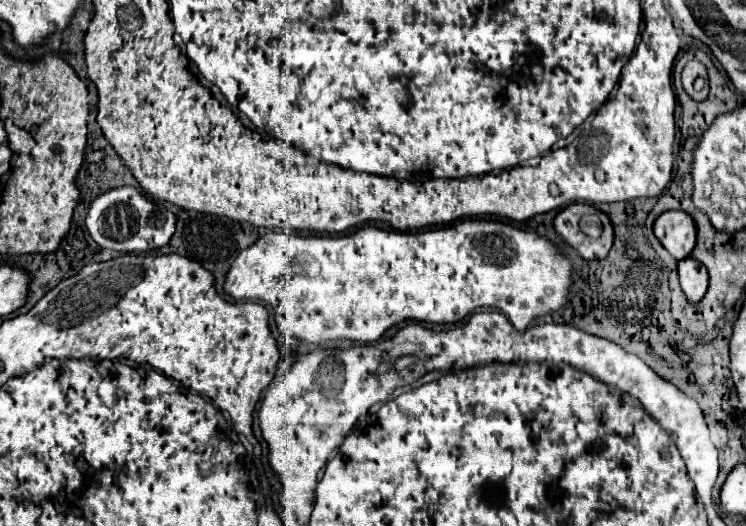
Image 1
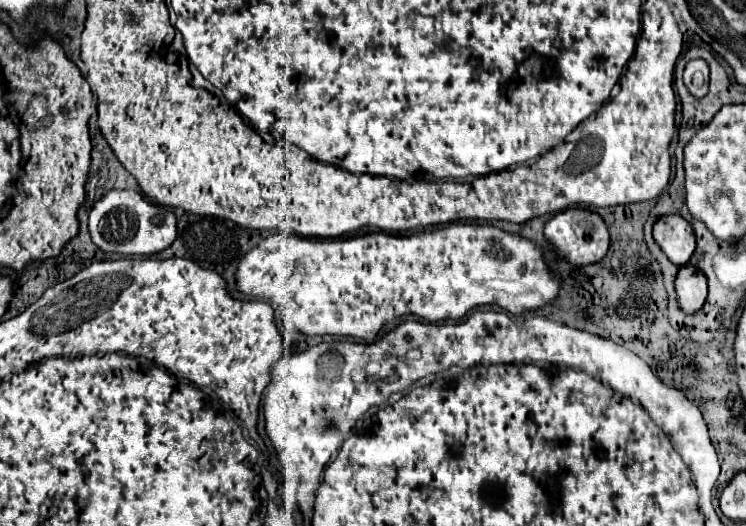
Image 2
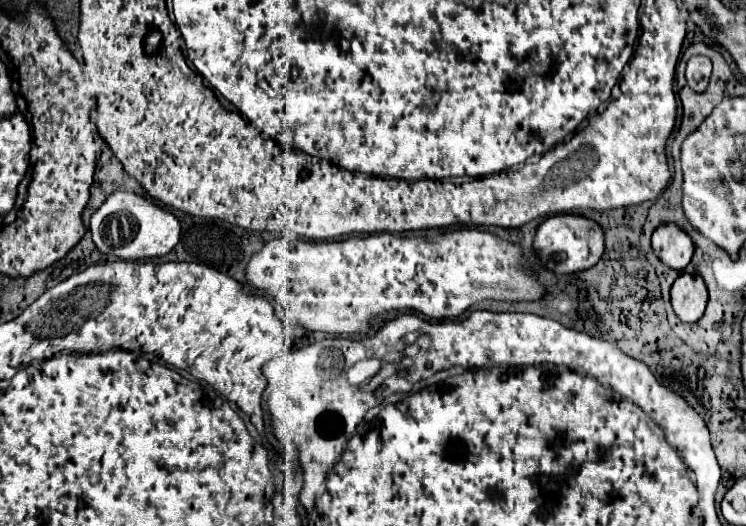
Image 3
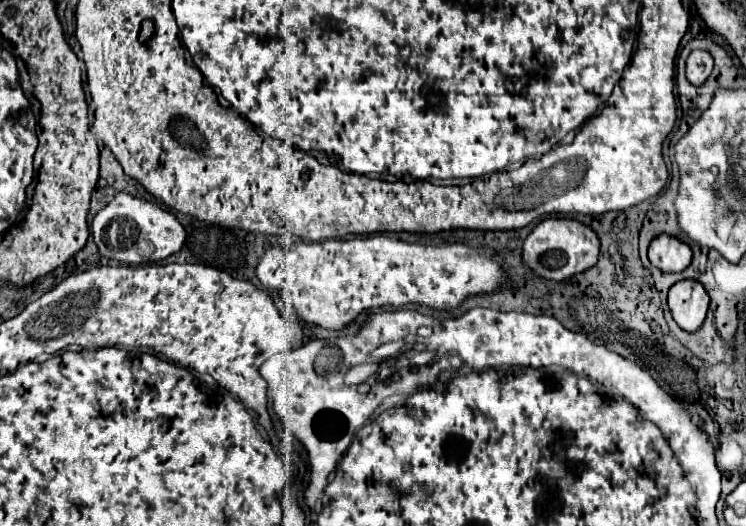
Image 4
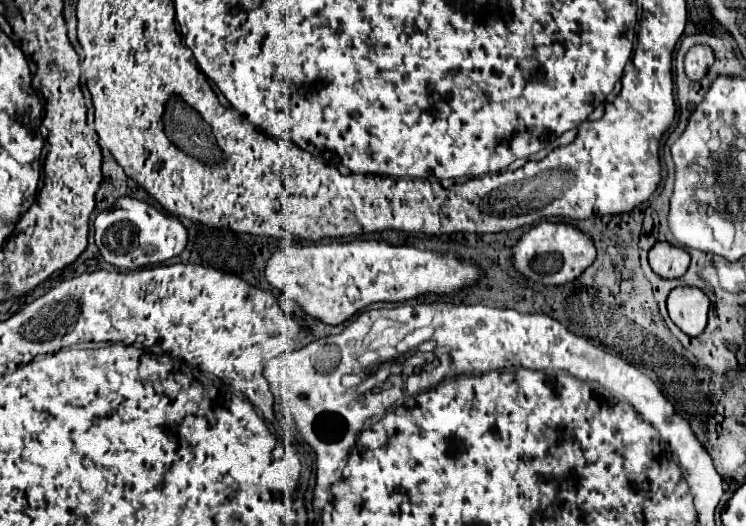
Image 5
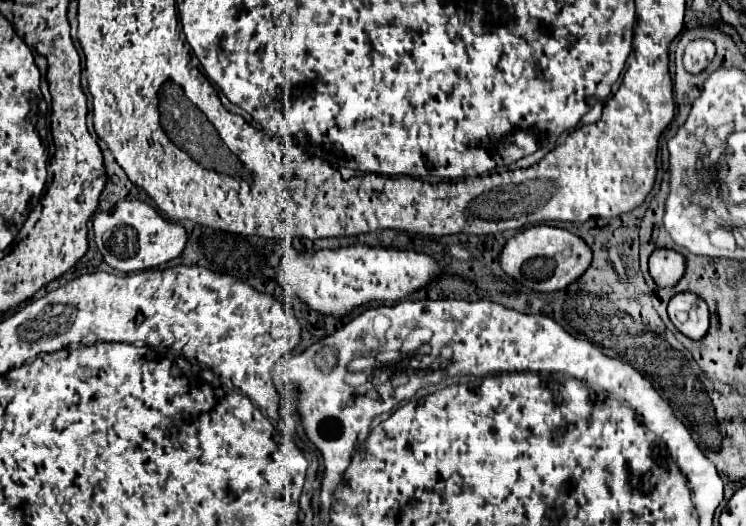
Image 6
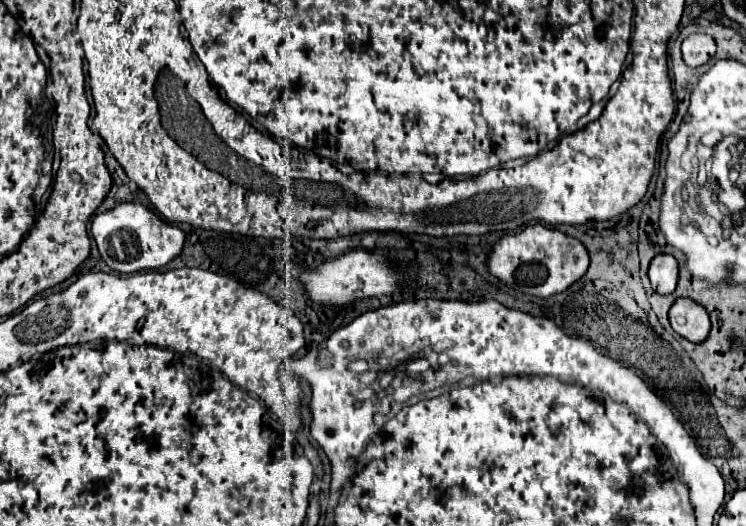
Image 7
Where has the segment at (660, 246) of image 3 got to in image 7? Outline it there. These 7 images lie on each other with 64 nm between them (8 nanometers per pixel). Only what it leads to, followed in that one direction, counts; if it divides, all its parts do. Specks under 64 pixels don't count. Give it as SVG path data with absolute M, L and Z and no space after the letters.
M660 254L650 262L650 270L648 270L648 278L650 284L654 288L656 294L672 294L676 290L676 282L678 282L678 262L674 256L668 254Z

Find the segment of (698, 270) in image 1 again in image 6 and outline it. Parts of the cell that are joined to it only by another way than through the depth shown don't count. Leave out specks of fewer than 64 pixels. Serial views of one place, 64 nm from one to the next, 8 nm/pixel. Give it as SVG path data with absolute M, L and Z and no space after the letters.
M676 294L668 304L668 316L672 324L688 338L700 340L708 332L708 306L696 294Z

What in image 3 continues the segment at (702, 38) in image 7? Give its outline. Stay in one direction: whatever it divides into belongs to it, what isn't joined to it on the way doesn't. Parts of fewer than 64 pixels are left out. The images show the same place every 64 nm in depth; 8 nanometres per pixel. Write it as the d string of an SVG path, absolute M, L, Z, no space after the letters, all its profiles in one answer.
M692 56L686 66L686 80L692 90L704 92L712 74L712 62L708 56Z

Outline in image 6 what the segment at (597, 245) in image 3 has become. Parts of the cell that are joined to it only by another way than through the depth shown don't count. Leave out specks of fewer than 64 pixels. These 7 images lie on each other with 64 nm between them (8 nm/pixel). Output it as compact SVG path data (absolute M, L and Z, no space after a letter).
M534 224L510 240L506 240L504 248L498 254L498 264L502 272L514 282L522 284L532 292L556 292L564 286L572 284L592 262L592 252L586 242L568 230L554 228L548 224Z

